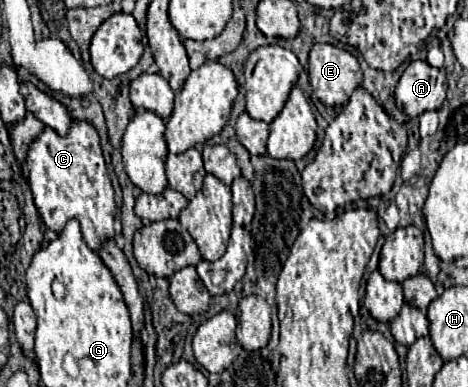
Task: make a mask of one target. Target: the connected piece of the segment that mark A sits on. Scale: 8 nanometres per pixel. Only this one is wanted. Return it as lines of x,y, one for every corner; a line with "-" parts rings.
411,61
395,89
395,103
405,115
419,117
425,111
439,109
445,93
447,81
443,69
435,69
425,61

